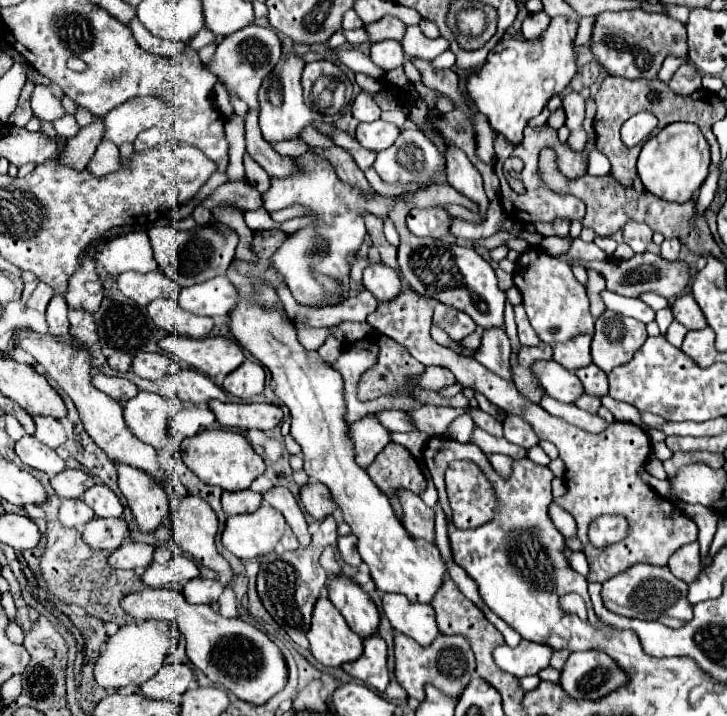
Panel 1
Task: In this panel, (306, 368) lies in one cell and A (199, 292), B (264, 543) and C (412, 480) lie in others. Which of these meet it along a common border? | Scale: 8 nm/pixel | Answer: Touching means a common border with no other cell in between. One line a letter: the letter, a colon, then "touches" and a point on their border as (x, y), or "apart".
A: touches (236, 305)
B: apart
C: touches (381, 491)

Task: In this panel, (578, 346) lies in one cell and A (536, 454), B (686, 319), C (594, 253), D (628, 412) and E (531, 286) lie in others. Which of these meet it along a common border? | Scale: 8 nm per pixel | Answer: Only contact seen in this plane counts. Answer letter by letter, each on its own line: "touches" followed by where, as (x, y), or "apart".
A: apart
B: apart
C: apart
D: apart
E: touches (572, 338)

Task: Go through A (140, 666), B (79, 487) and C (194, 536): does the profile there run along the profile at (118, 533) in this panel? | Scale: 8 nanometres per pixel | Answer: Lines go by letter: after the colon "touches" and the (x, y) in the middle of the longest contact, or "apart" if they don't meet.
A: apart
B: apart
C: apart

